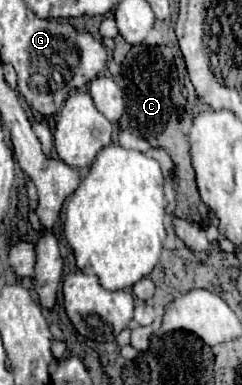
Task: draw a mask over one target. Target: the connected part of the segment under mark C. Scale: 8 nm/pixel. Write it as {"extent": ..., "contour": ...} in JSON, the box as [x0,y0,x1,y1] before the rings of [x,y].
{"extent":[121,46,209,226],"contour":[[[133,46],[121,64],[121,76],[125,80],[125,112],[129,116],[131,132],[145,138],[151,146],[163,148],[175,164],[175,206],[173,216],[197,222],[201,226],[209,224],[209,208],[199,198],[195,186],[195,174],[191,168],[189,140],[187,132],[191,128],[193,112],[187,110],[187,100],[179,90],[177,70],[169,52],[157,46]]]}

